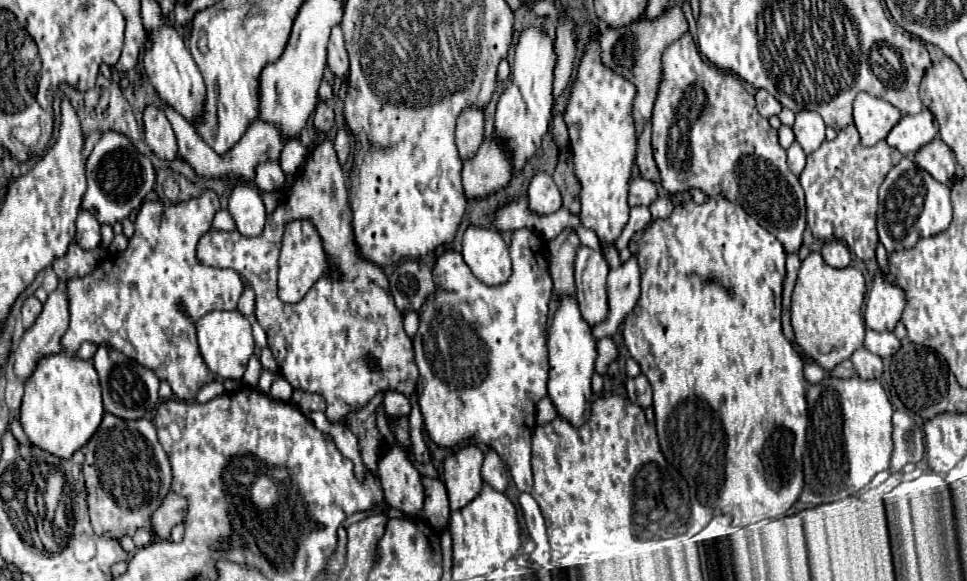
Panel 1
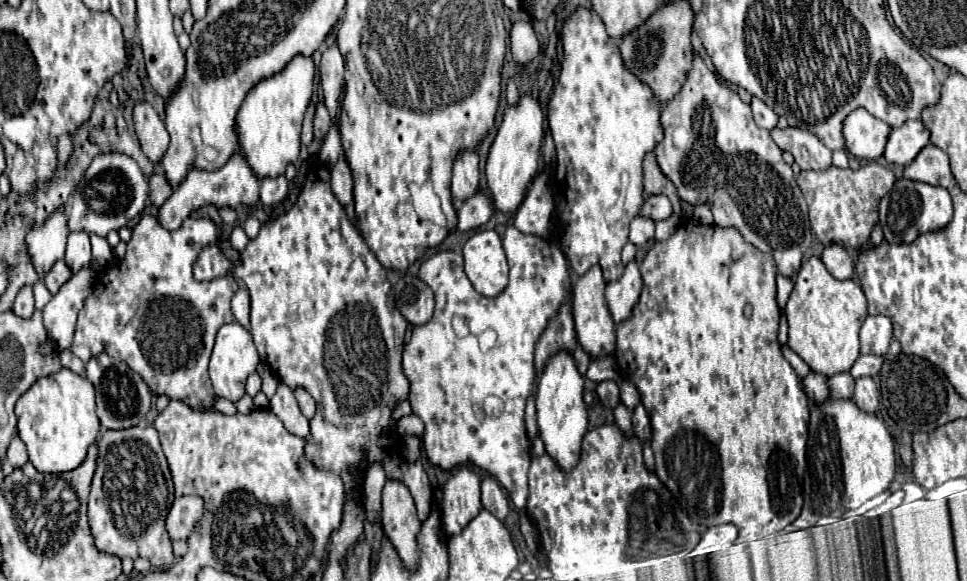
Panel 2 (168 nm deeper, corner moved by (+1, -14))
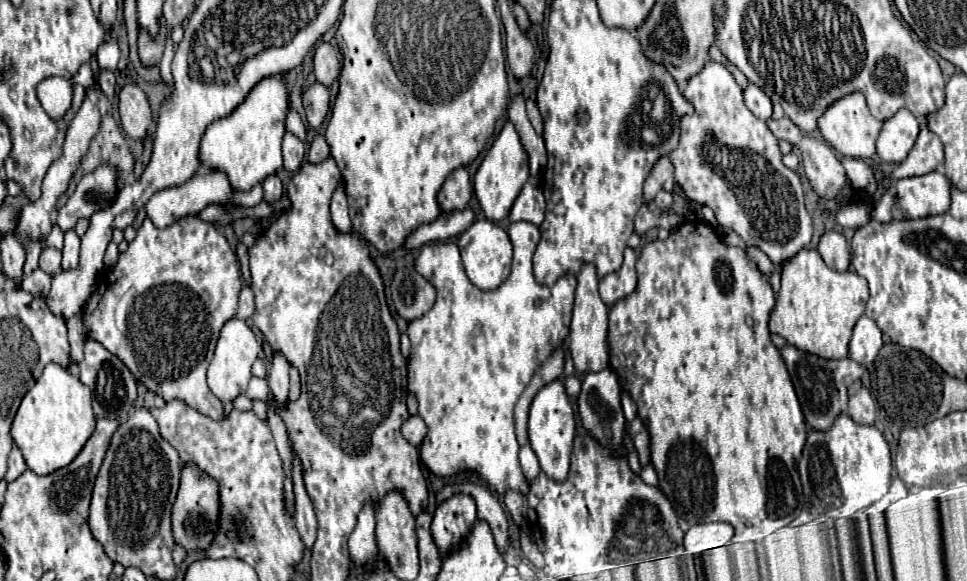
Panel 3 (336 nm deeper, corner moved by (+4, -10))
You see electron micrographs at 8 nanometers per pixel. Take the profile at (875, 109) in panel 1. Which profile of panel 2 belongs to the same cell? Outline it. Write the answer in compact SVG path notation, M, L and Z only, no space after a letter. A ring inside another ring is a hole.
M865 108L853 110L843 122L843 136L845 136L847 150L859 160L877 160L877 158L881 158L883 150L885 150L885 144L887 144L887 138L889 138L889 132L891 132L891 126L887 122L871 116Z

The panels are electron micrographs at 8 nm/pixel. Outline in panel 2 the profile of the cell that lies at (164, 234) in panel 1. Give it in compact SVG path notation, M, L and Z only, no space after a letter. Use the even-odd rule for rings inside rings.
M143 216L133 228L133 236L127 242L127 254L121 266L113 266L105 272L105 284L97 282L85 306L79 312L75 338L71 352L87 362L91 356L101 352L125 362L133 372L137 372L149 386L153 394L165 394L171 400L183 400L193 410L209 410L215 398L211 386L207 364L213 350L215 334L223 324L233 322L231 298L237 292L237 282L233 276L217 278L211 282L193 280L193 262L197 260L203 246L213 244L221 238L221 228L211 218L187 218L177 230L165 230L155 216ZM151 312L151 340L141 338L145 322Z

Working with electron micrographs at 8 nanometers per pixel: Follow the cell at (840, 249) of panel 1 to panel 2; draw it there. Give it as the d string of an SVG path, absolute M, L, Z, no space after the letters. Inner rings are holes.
M839 244L825 246L821 260L833 278L847 280L853 276L853 260L849 258L849 254L843 246L839 246Z

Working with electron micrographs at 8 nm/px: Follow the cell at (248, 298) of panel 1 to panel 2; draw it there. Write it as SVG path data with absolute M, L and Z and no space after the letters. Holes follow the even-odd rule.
M245 288L237 290L233 296L233 316L243 328L249 330L249 292Z

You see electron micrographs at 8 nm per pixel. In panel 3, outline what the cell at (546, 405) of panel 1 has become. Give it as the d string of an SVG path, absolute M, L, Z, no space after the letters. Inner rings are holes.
M526 444L522 450L520 450L520 468L524 472L524 478L528 480L528 484L532 480L536 480L536 476L540 474L540 466L538 466L538 458L534 454L534 450Z

